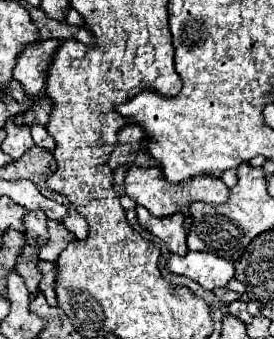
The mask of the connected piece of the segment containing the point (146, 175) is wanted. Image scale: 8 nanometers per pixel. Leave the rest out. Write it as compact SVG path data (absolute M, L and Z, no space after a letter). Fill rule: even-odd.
M127 164L127 174L125 174L125 192L131 200L135 200L137 204L145 206L153 216L169 216L179 212L183 206L201 200L207 204L223 204L227 202L227 186L223 184L221 178L215 176L193 176L191 180L183 180L179 184L171 184L167 180L163 180L163 174L159 172L159 168L141 168L135 164Z

